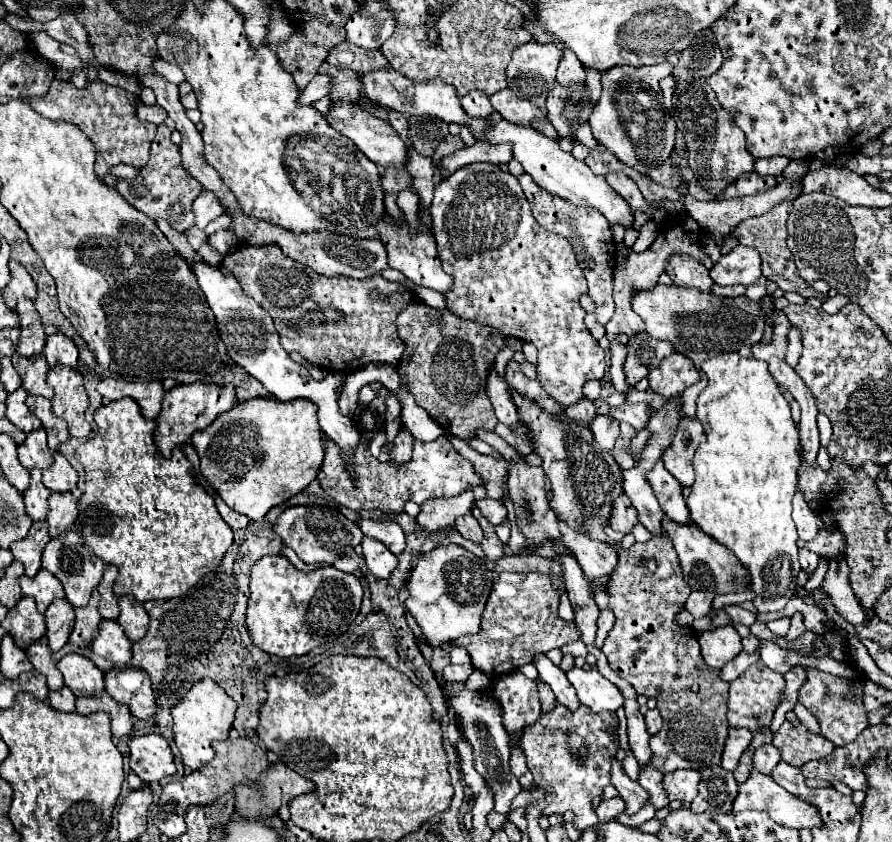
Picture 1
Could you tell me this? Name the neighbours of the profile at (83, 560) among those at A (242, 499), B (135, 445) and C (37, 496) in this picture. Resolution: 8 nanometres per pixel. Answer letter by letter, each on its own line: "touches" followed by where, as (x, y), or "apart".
A: apart
B: touches (91, 549)
C: apart

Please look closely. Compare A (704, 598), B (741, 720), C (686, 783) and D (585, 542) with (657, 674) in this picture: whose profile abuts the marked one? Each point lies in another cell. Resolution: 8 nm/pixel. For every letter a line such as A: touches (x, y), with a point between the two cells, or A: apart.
A: touches (686, 598)
B: touches (726, 706)
C: touches (681, 769)
D: touches (617, 564)

